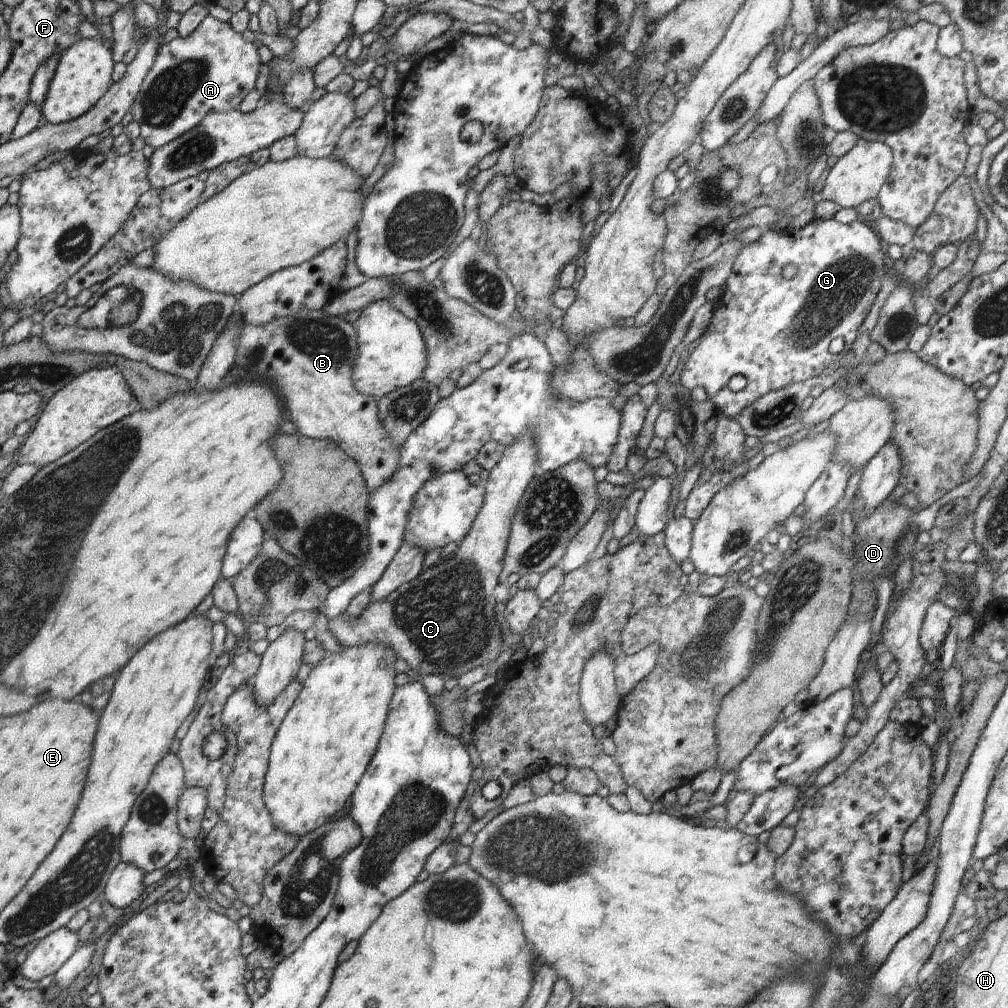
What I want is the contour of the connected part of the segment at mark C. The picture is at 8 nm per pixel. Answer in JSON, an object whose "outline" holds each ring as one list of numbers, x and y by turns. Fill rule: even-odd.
{"outline":[[527,435,519,437,511,446,506,447,502,459,498,462,498,464,496,464,496,466,494,466,494,468,492,468,488,480,486,482,483,482,486,490,486,495,482,509,480,510,479,516,476,518,476,521,472,524,469,534,464,538,464,540,462,540,462,543,459,544,460,549,452,557,447,558,442,562,438,562,433,567,428,568,428,570,424,570,424,572,422,572,420,576,418,576,418,578,416,578,415,580,402,584,402,586,400,586,398,589,395,589,394,592,392,592,385,600,374,603,370,602,370,604,368,604,368,607,363,611,363,614,360,614,360,616,348,617,346,612,345,614,338,616,338,618,336,619,330,619,328,622,329,626,327,627,327,630,330,630,329,632,333,634,334,638,336,638,336,640,338,640,338,642,340,642,340,644,345,647,358,647,369,643,384,644,387,648,390,648,396,654,397,658,404,659,406,663,408,663,410,669,416,671,416,673,419,673,420,675,441,675,442,677,444,677,448,674,451,678,459,679,462,675,469,672,470,670,478,668,478,666,488,667,496,662,496,660,506,647,503,642,501,622,498,622,498,618,496,617,495,606,497,601,494,597,494,589,499,584,499,577,503,570,503,561,506,555,505,551,507,548,510,526,512,523,512,518,516,513,517,505,522,499,524,490,526,490,526,488,528,487,530,480,534,478,536,472,540,471,537,466,536,453,537,449,535,448,533,441]]}

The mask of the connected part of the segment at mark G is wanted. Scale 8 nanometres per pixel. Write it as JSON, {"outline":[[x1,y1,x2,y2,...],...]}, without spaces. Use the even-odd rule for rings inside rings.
{"outline":[[814,218,803,228,790,229,784,233,767,228,757,242,744,245,735,259,732,275,726,280,726,296,720,296,714,302,712,319,700,338,700,344,689,354,680,384,690,390,695,386,704,388,718,413,732,419,767,393,791,383,818,379,827,366,845,363,851,355,853,342,859,336,859,327,871,310,886,274,885,247,880,238,861,221,843,225,833,219],[787,264,798,267,796,276,791,280,782,277],[842,337,845,346,841,354,830,354,832,340],[739,374,746,377,748,385,740,392,732,392,729,381]]}

